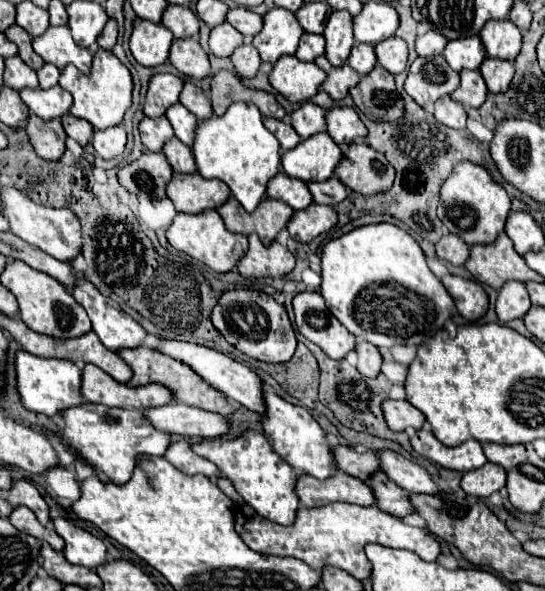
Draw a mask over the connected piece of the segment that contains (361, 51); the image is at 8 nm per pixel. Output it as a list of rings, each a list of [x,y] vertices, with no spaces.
[[[355,43],[353,49],[351,49],[351,55],[349,55],[349,61],[347,61],[359,75],[367,75],[375,63],[377,63],[377,57],[375,57],[375,51],[373,51],[373,45],[367,45],[367,43]]]

